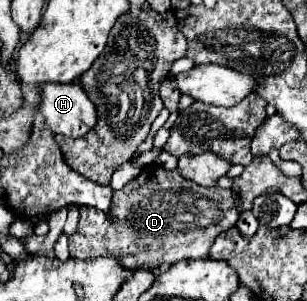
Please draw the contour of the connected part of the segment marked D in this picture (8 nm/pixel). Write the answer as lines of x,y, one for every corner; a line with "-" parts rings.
147,166
141,170
141,174
137,178
133,178
131,182
127,182
123,186
123,190
115,192
113,194
113,220
107,220
107,216
103,216
103,212
95,210
95,208
87,208
83,206
81,208
81,220
79,220
79,228
73,236
69,236
69,252
73,258
77,260
89,260
89,258
99,258
99,256
111,256
111,258
117,258
123,268
143,268
143,266
171,266
175,264
177,260
183,260
183,258
205,258
209,256
209,250
215,242
215,238
223,232
227,232
231,226
237,224
237,208
235,208
235,198
233,198
233,192
231,190
225,190
225,188
199,188
197,184
191,184
189,180
183,180
183,176
177,172
177,170
165,170
161,166

